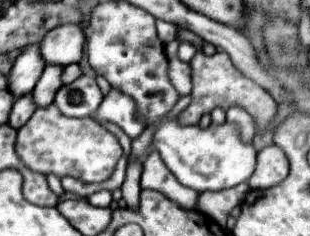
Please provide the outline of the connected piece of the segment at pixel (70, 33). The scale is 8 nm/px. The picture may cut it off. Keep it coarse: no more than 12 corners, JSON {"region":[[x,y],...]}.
{"region":[[78,23],[52,29],[40,43],[50,65],[82,59],[86,33]]}

